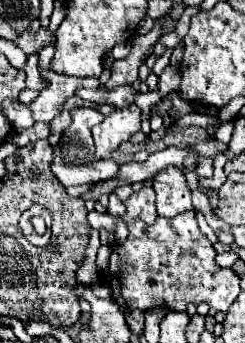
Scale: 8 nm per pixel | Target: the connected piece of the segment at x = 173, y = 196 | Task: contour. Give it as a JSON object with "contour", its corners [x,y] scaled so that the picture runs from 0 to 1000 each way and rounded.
{"contour":[[[682,487],[624,516],[624,551],[641,563],[641,621],[657,633],[714,633],[784,612],[780,554],[755,510],[722,487]]]}

